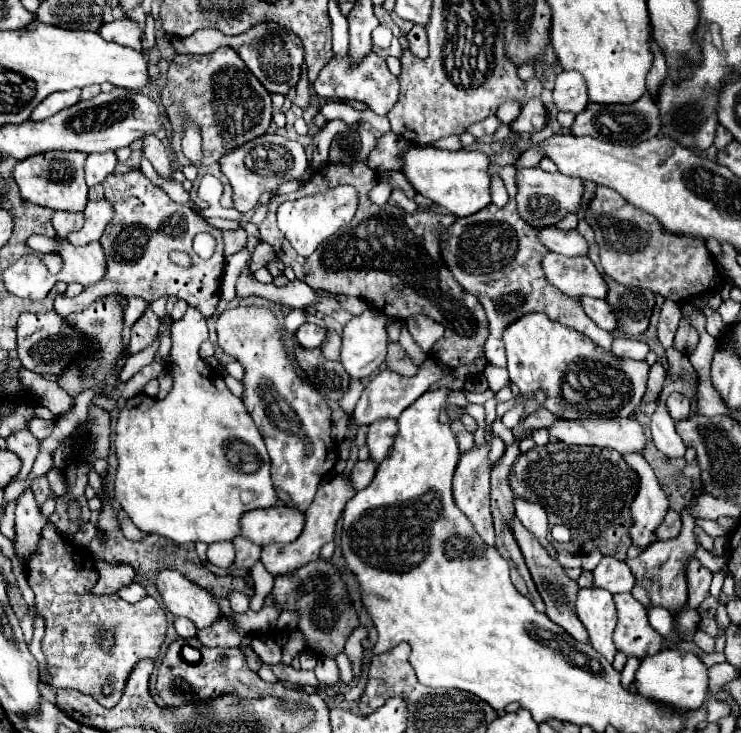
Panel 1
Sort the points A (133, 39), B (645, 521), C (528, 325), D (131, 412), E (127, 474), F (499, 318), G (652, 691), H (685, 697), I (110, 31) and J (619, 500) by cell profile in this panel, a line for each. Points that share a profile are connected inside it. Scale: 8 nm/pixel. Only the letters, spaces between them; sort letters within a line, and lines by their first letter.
A I
B
C
D E
F
G H
J

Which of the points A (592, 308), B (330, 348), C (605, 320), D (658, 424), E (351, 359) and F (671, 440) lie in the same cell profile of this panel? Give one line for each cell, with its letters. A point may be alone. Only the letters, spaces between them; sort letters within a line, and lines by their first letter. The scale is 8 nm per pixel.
A C
B
D F
E

